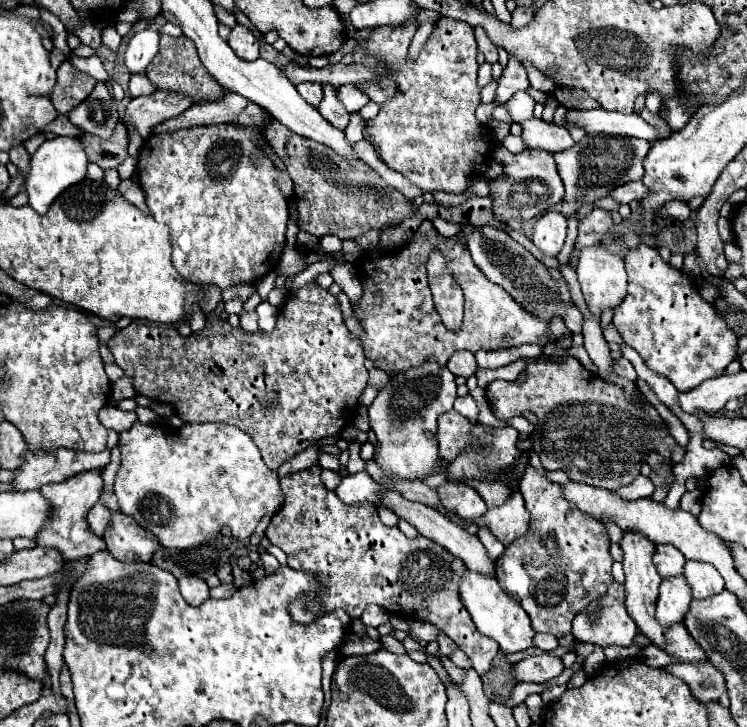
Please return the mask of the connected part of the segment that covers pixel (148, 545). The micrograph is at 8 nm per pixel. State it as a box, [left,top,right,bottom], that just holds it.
[103,514,159,563]

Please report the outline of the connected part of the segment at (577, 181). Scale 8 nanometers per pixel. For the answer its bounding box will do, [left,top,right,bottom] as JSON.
[553,134,651,220]

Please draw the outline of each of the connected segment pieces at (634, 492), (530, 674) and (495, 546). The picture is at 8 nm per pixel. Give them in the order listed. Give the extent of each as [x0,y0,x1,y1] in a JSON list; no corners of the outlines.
[[617,476,653,500],[513,654,565,682],[477,526,505,560]]

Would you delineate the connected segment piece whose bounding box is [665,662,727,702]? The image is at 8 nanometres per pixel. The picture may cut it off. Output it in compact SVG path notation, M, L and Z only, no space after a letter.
M675 662L675 664L667 664L665 672L685 680L691 692L703 702L719 700L719 696L727 690L723 674L717 668L713 668L709 662L701 662L701 664Z

